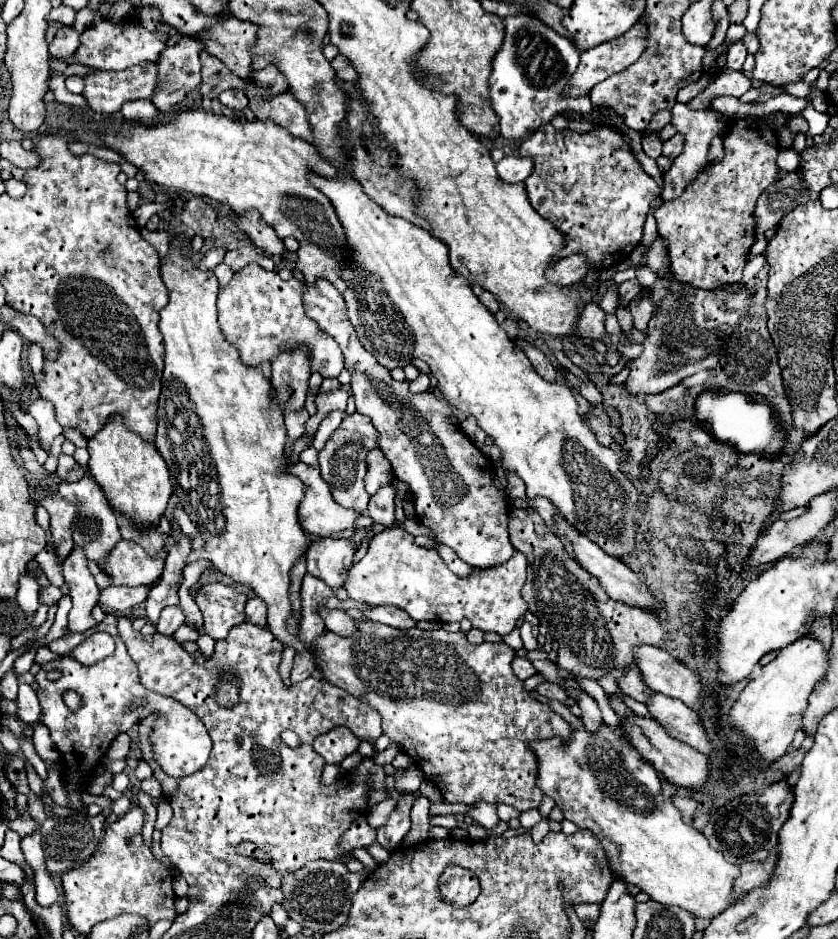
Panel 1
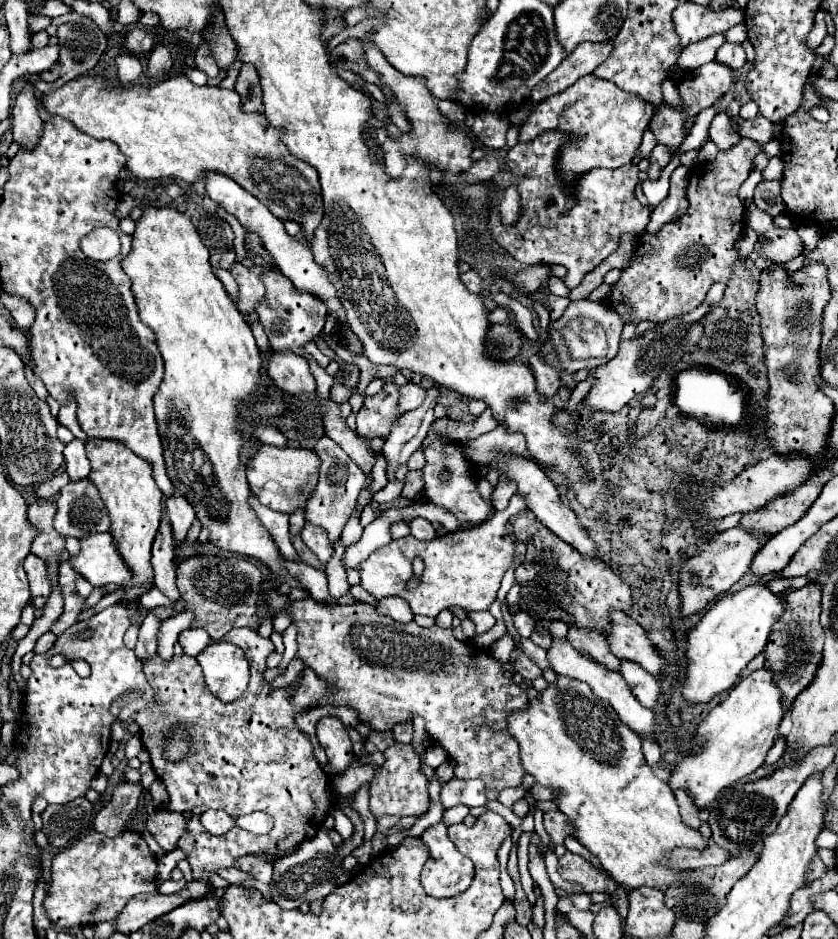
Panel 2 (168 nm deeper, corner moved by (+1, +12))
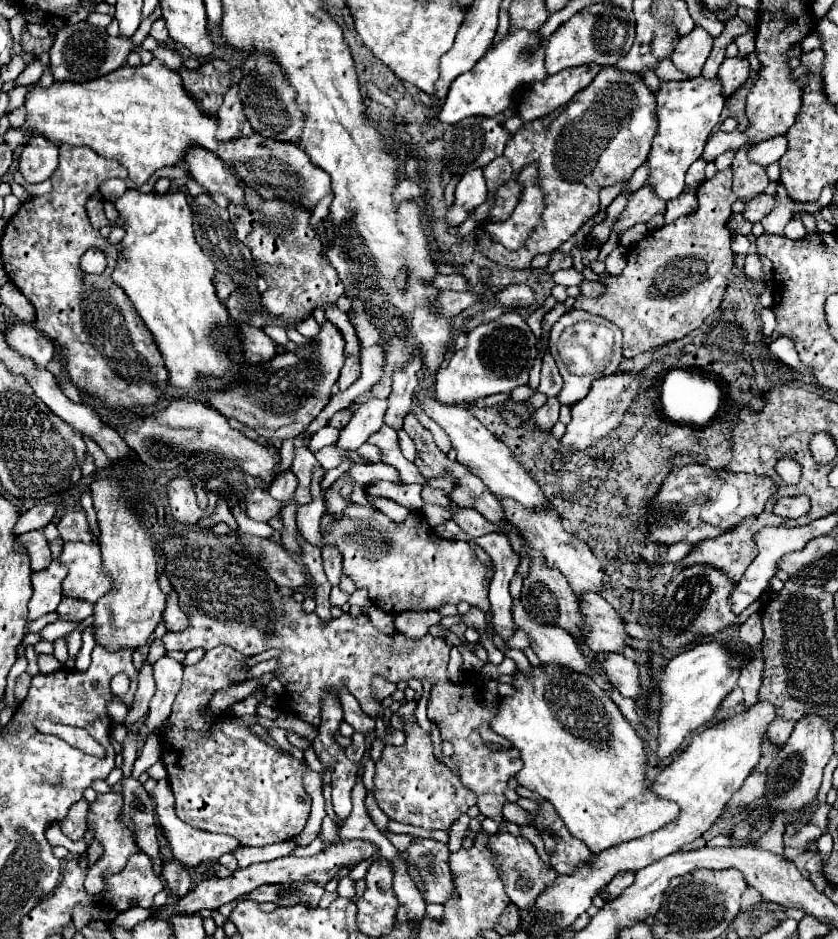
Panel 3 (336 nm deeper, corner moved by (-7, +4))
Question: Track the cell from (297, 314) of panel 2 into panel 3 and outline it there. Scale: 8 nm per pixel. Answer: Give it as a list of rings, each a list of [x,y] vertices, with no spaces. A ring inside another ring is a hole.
[[[239,179],[239,185],[245,189],[245,205],[229,203],[227,211],[231,215],[231,223],[237,231],[239,241],[253,253],[258,275],[269,285],[269,289],[261,295],[261,301],[267,307],[269,315],[293,327],[295,323],[307,319],[315,307],[335,303],[345,289],[341,279],[337,277],[337,271],[323,255],[321,239],[309,225],[311,211],[293,207],[291,203],[285,203],[281,199],[267,201],[253,187],[247,187],[243,179]]]

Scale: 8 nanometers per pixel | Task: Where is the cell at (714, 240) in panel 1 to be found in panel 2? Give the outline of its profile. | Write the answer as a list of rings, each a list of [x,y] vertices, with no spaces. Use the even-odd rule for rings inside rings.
[[[741,137],[739,143],[717,155],[711,169],[692,170],[687,188],[687,213],[677,221],[667,223],[661,233],[645,233],[639,237],[629,267],[621,271],[621,279],[611,287],[609,295],[609,305],[625,319],[625,323],[639,323],[645,319],[661,323],[689,313],[705,301],[713,283],[729,281],[733,265],[739,259],[737,241],[745,229],[747,207],[739,199],[739,187],[751,175],[757,153],[761,153],[761,143]]]

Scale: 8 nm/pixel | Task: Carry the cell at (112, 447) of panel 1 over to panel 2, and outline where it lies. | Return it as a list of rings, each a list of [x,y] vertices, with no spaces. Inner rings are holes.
[[[89,439],[87,457],[91,461],[89,477],[101,491],[101,497],[111,517],[111,533],[117,539],[121,555],[125,555],[125,561],[129,561],[129,567],[133,571],[133,583],[125,583],[123,587],[153,583],[149,555],[163,513],[163,493],[153,479],[153,465],[135,455],[127,445],[113,439]]]

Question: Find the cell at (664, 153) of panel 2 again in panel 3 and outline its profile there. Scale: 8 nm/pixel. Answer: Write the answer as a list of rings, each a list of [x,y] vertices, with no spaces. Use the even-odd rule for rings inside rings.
[[[643,185],[637,193],[629,197],[625,209],[615,219],[615,225],[611,227],[611,231],[621,235],[635,223],[647,223],[655,213],[661,213],[661,211],[665,211],[665,203],[661,203],[661,199],[653,195],[651,187]]]

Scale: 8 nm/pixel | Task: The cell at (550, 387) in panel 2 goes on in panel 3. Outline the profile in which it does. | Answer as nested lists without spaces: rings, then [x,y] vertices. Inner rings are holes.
[[[551,397],[541,409],[537,409],[531,417],[531,425],[541,429],[541,431],[551,431],[553,425],[557,423],[557,417],[559,417],[559,403],[557,403],[557,397]]]

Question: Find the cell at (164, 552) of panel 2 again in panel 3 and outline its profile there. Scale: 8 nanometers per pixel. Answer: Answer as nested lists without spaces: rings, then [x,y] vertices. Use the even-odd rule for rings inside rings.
[[[161,575],[159,577],[159,589],[165,593],[167,597],[167,609],[163,613],[163,619],[165,619],[165,629],[169,633],[179,633],[187,627],[187,617],[185,613],[179,609],[179,603],[177,603],[177,593],[173,591],[173,587],[169,587],[169,579],[167,575]]]

